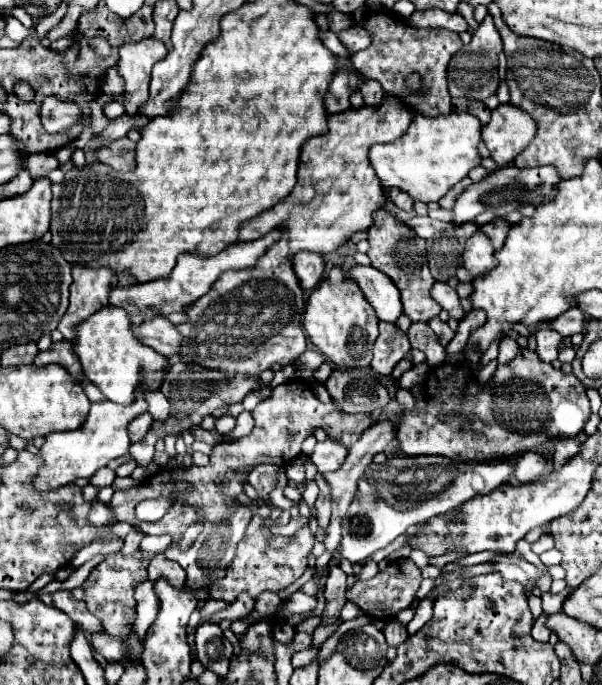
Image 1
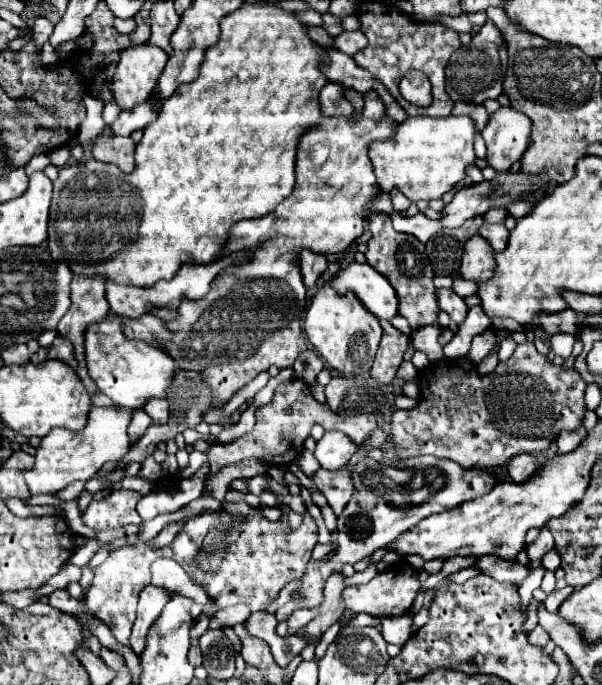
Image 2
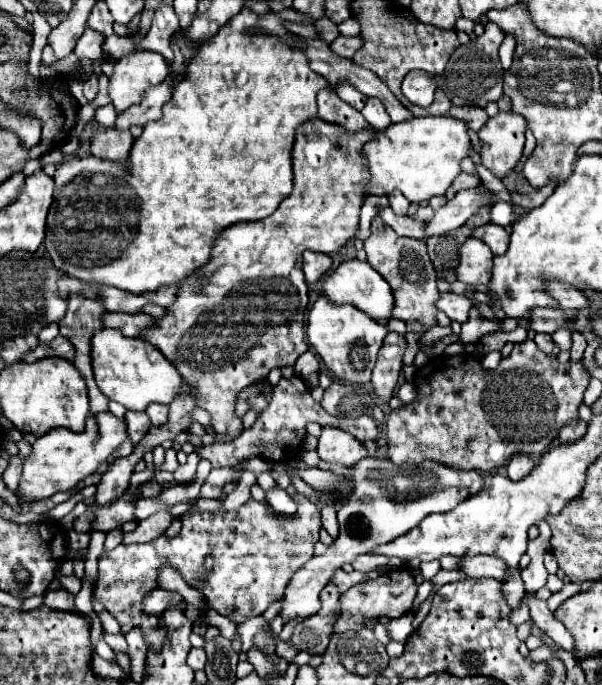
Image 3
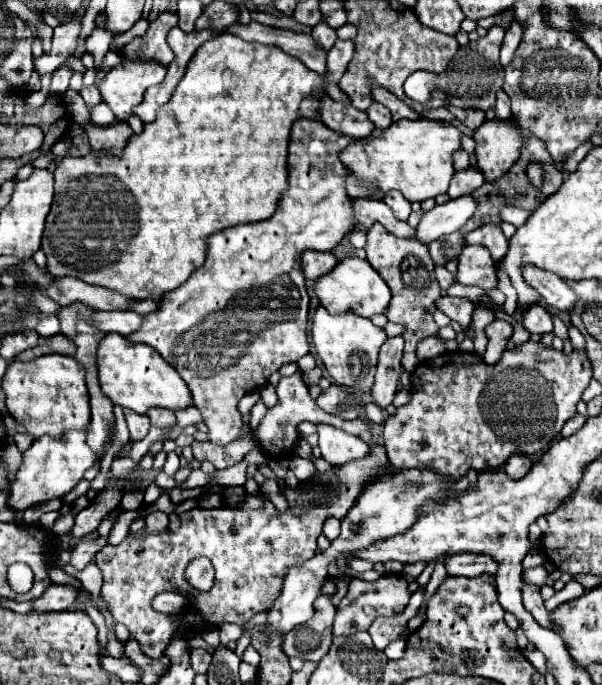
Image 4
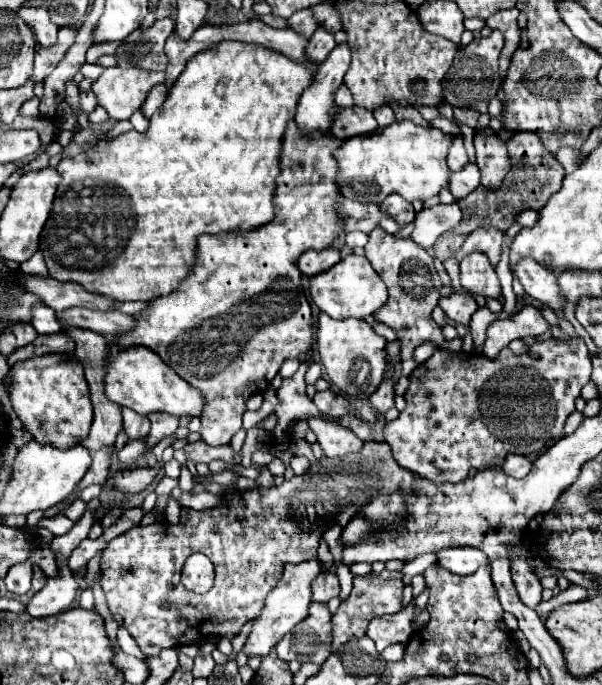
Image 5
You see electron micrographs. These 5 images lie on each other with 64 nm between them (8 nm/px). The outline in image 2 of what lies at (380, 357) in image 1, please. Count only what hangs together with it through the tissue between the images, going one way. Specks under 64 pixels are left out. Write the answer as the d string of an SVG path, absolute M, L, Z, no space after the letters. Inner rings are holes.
M390 322L380 324L382 326L382 340L372 364L370 374L380 382L380 384L390 384L394 380L394 374L402 362L402 356L410 344L410 338L396 330Z

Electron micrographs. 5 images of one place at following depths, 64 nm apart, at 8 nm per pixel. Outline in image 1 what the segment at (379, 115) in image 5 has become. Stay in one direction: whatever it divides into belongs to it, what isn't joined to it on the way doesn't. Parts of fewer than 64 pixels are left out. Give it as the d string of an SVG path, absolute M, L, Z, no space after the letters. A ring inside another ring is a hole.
M366 78L362 82L362 86L360 86L360 92L362 92L364 102L368 106L378 106L382 102L382 98L384 98L384 90L380 88L380 82L378 80L368 80Z

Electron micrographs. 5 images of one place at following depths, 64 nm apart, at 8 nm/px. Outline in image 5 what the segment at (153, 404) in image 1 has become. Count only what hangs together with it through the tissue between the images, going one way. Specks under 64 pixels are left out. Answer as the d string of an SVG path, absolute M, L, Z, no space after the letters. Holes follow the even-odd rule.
M152 412L152 414L148 414L148 418L152 422L150 434L146 438L148 446L154 446L162 438L174 434L176 428L178 428L178 418L176 416L168 416L168 412Z

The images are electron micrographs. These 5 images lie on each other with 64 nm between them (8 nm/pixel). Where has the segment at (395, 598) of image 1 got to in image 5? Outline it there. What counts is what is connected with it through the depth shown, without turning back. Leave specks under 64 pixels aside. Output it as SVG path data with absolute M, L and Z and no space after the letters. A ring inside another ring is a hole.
M354 576L354 588L352 588L350 596L340 604L338 612L332 616L332 650L340 648L352 636L366 634L366 626L374 616L400 612L402 610L402 592L404 592L402 580L378 582L378 580L368 580L364 576Z

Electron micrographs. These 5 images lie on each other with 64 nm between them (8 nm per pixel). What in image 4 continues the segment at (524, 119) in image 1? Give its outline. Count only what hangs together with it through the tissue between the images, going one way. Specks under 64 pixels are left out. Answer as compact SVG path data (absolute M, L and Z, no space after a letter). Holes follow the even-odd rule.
M494 118L474 132L474 142L478 168L486 182L494 182L516 164L516 156L520 156L522 148L522 130L512 118Z

